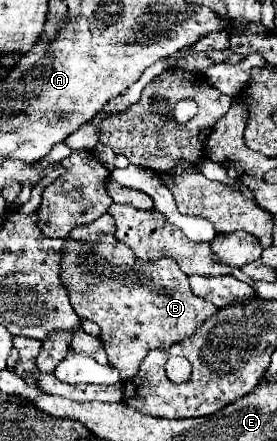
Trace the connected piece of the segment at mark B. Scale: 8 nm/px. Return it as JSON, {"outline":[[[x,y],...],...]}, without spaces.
{"outline":[[[63,241],[61,279],[69,291],[71,305],[81,319],[91,319],[101,327],[101,341],[109,363],[119,369],[121,381],[131,379],[151,349],[167,349],[199,331],[219,307],[193,295],[187,275],[175,259],[161,257],[143,261],[125,243],[83,247],[83,243]]]}

